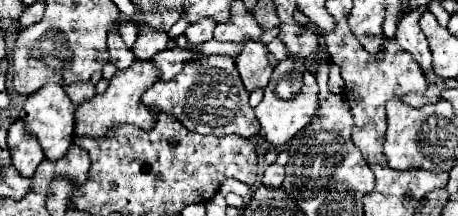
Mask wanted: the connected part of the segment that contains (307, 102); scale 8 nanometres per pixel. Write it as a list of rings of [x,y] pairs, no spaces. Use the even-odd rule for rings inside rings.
[[[288,58],[280,62],[270,78],[270,84],[264,88],[262,102],[254,108],[254,114],[260,122],[260,136],[272,144],[280,146],[294,138],[310,120],[316,116],[318,110],[318,84],[314,74],[302,66],[300,60]]]

